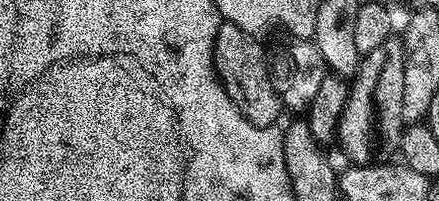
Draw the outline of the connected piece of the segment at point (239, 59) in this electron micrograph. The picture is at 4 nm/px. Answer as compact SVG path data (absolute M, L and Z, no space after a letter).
M223 21L218 27L218 39L214 41L214 69L232 104L249 122L257 126L272 126L279 121L278 113L284 110L282 99L276 86L274 90L270 83L270 74L266 71L266 54L258 40L238 30L236 24Z

